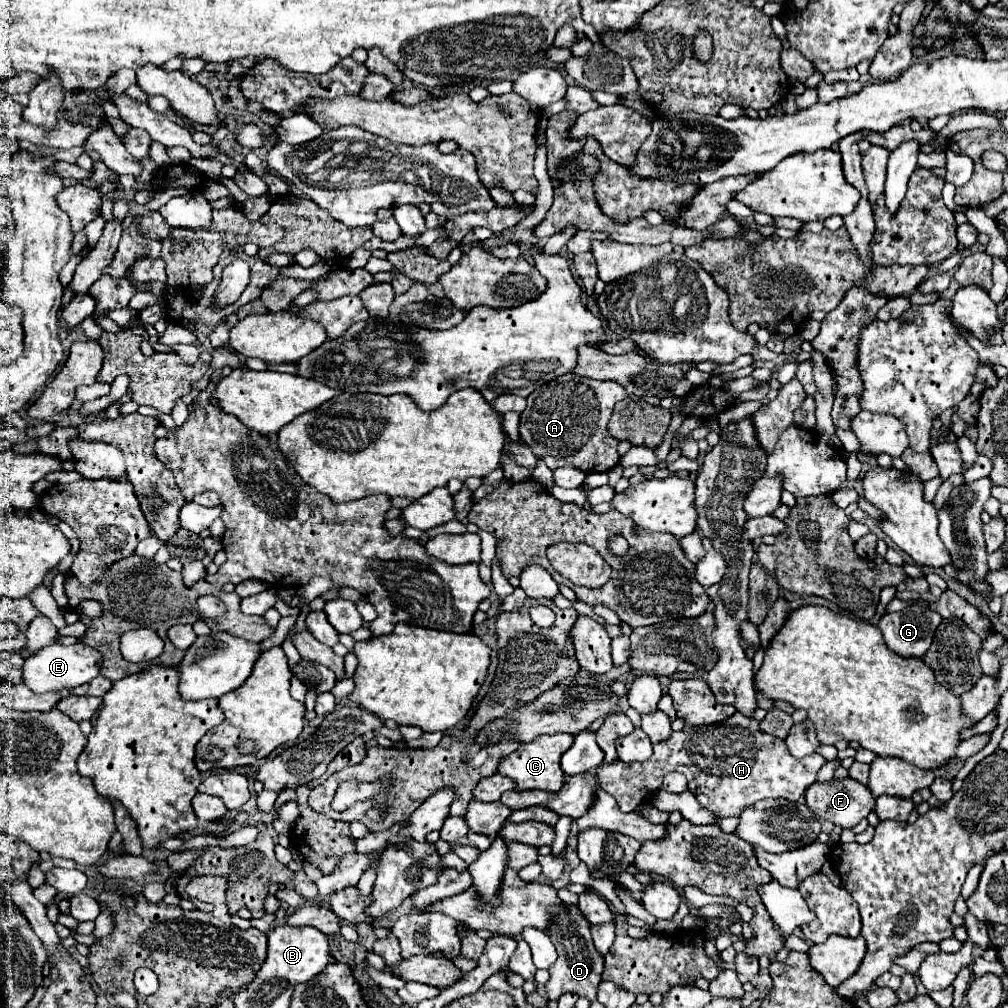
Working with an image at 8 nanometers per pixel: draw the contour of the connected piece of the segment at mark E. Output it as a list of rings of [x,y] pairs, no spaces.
[[[52,644],[46,646],[44,650],[32,654],[24,662],[24,684],[32,692],[50,692],[50,690],[64,690],[72,686],[80,686],[90,682],[100,674],[102,666],[102,654],[86,644],[74,644],[74,646],[62,646],[62,644]]]

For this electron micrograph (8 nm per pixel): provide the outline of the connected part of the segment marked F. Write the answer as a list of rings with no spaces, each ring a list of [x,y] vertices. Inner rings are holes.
[[[854,778],[814,782],[806,790],[806,806],[822,820],[828,820],[840,828],[854,828],[866,818],[876,804],[876,798],[868,786]]]

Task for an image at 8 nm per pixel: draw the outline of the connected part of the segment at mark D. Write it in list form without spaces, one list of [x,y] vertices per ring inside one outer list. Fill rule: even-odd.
[[[570,906],[570,914],[558,916],[556,922],[548,928],[548,936],[558,950],[558,962],[554,962],[554,966],[548,970],[550,972],[550,980],[546,982],[548,1000],[556,1002],[562,994],[574,992],[594,1002],[596,990],[600,984],[600,974],[604,968],[604,958],[594,950],[592,936],[590,936],[590,924],[586,922],[586,918],[580,914],[576,906]]]

